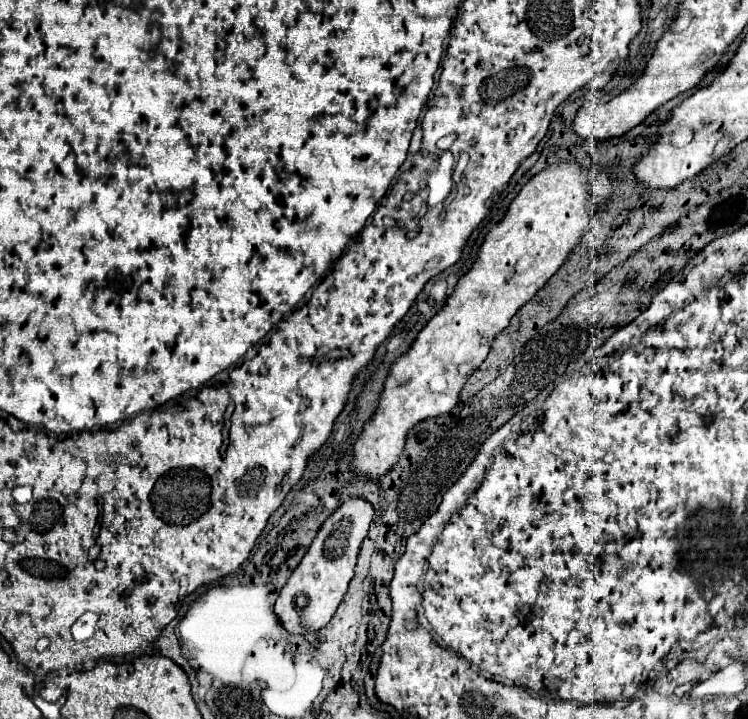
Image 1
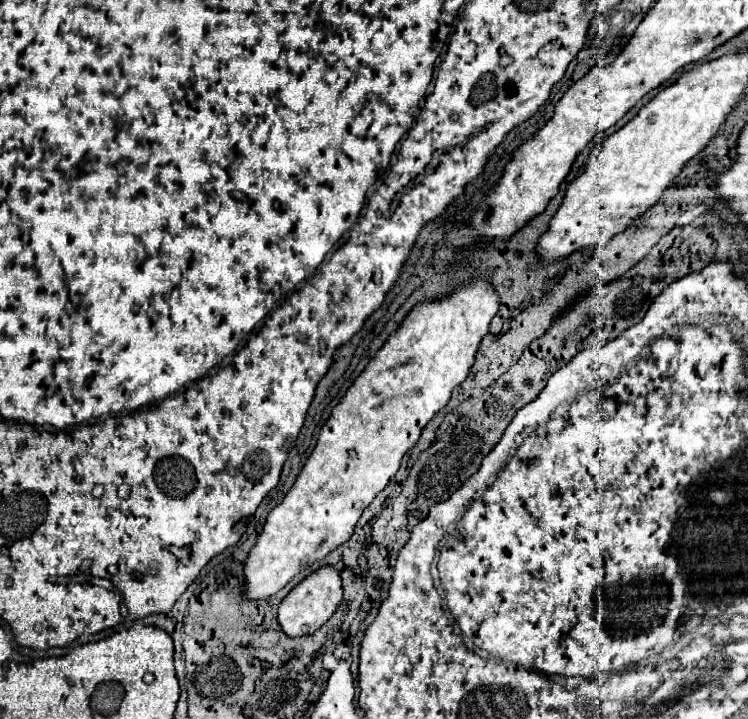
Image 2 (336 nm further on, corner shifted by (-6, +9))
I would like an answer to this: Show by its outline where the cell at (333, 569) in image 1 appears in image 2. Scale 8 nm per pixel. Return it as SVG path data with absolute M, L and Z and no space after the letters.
M322 567L316 573L308 575L304 581L300 581L284 597L284 601L280 603L280 609L278 609L278 623L288 637L312 635L334 615L340 601L342 601L342 581L340 581L338 571L334 567Z

